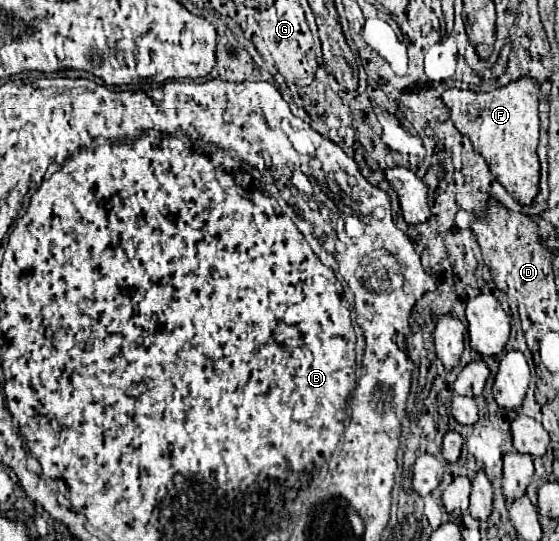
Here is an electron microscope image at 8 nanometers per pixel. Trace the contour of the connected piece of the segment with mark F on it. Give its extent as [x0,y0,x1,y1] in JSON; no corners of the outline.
[442,78,540,206]

